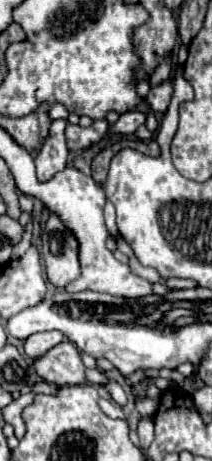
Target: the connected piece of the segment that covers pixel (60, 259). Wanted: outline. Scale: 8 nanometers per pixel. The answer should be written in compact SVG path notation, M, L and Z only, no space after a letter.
M51 214L43 230L43 260L47 278L53 286L63 288L81 274L77 248L79 242L75 234L57 214Z

